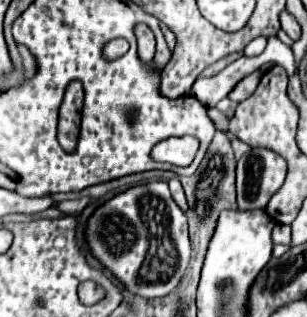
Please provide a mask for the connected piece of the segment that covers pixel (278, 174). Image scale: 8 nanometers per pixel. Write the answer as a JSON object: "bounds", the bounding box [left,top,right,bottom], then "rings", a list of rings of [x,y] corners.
{"bounds":[236,149,286,209],"rings":[[[250,149],[240,157],[236,167],[238,209],[266,209],[270,197],[286,179],[286,161],[270,149]]]}

